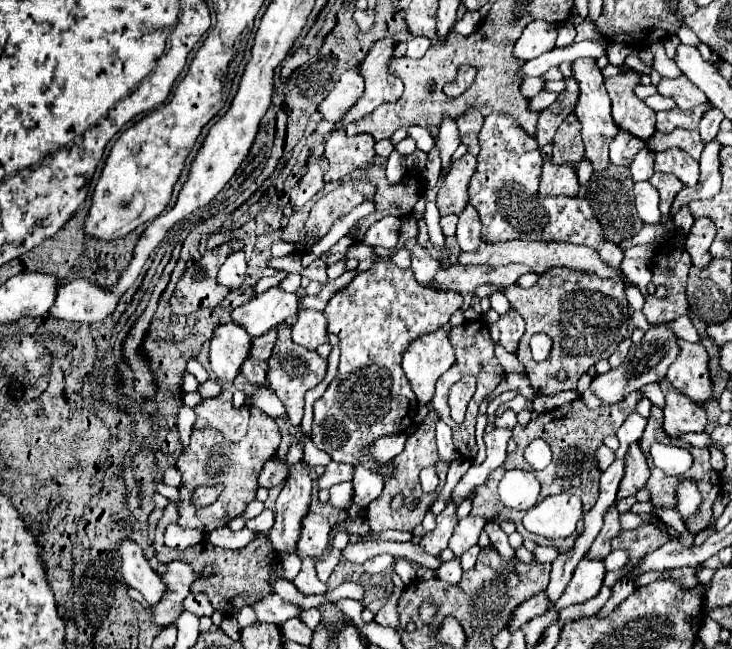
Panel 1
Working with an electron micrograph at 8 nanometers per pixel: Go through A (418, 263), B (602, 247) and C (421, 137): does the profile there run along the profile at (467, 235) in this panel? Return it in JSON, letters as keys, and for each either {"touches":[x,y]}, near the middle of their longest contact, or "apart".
{"A":"apart","B":{"touches":[479,220]},"C":"apart"}

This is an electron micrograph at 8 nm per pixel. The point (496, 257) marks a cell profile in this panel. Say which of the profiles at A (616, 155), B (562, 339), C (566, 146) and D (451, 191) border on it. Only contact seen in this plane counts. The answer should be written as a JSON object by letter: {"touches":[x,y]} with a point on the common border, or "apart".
{"A":"apart","B":{"touches":[585,273]},"C":"apart","D":"apart"}

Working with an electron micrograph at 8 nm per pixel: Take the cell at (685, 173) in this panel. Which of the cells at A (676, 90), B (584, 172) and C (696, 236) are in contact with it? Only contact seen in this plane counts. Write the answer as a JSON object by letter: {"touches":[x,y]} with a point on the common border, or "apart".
{"A":"apart","B":"apart","C":"apart"}

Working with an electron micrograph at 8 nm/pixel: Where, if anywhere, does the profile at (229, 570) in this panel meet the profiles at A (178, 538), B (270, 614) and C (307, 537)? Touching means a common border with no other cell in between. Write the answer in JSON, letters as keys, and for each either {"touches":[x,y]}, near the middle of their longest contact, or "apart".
{"A":{"touches":[176,548]},"B":{"touches":[262,598]},"C":"apart"}

